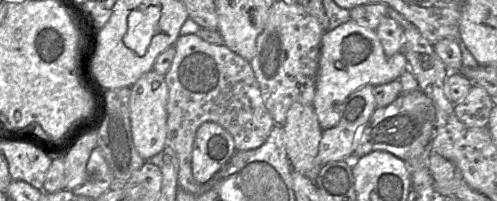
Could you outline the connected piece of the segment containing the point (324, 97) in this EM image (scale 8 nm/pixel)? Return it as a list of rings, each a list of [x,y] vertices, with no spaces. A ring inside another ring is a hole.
[[[350,20],[332,31],[325,31],[321,41],[320,58],[316,79],[315,95],[312,107],[322,130],[335,127],[341,118],[341,105],[347,97],[363,86],[377,86],[398,80],[408,70],[406,58],[397,53],[391,57],[385,55],[375,30],[367,29]]]

